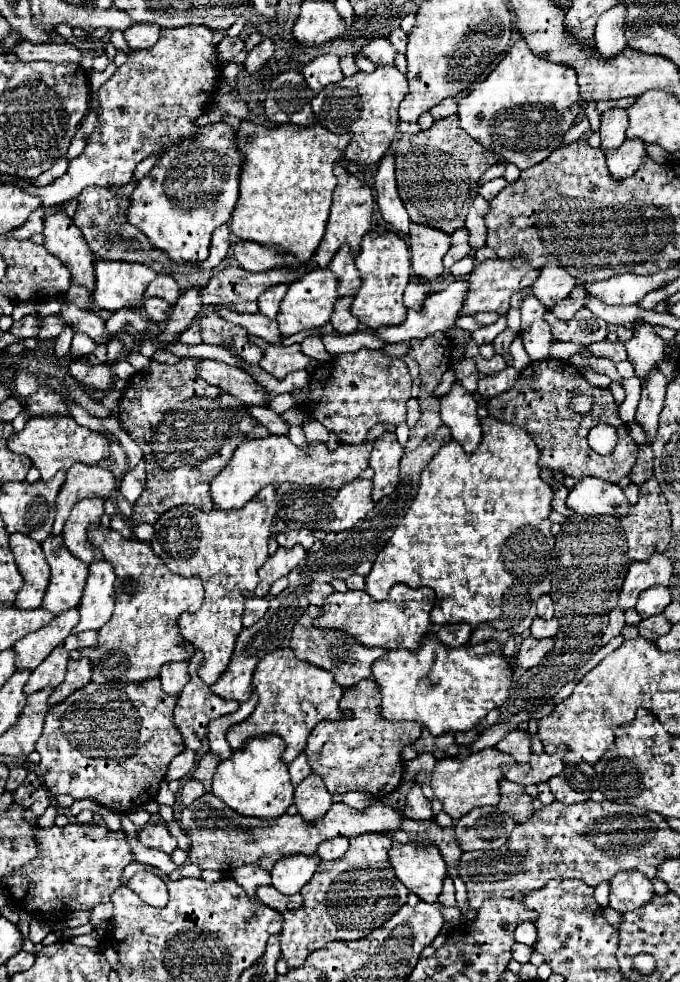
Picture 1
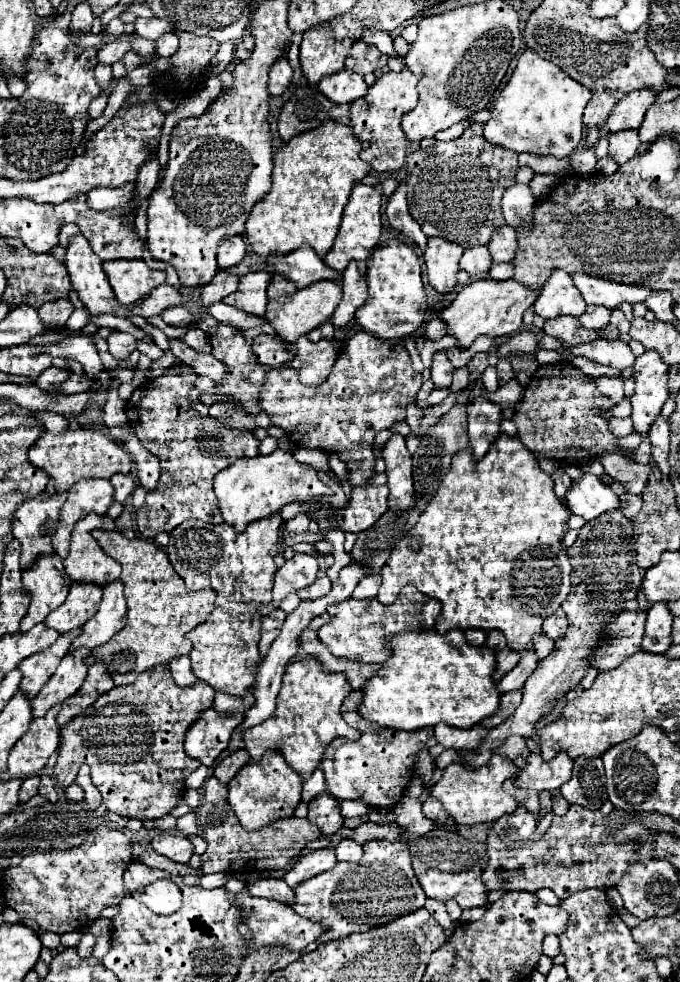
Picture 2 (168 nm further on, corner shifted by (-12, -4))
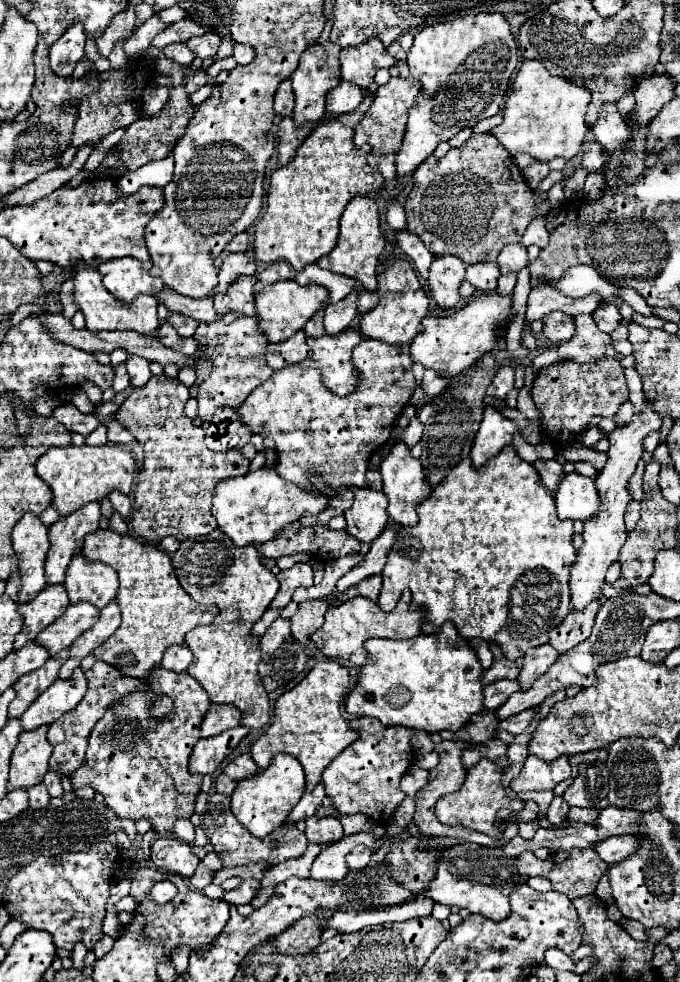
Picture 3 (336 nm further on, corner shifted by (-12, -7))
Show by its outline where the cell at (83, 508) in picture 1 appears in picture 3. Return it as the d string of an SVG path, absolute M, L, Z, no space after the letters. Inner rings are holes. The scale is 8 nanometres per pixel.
M83 554L71 560L67 570L65 588L69 594L69 602L91 602L99 610L107 606L119 588L119 580L115 570L101 562L87 562Z

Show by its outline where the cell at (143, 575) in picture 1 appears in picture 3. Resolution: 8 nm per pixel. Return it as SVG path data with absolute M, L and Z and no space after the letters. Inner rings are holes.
M99 528L87 534L83 554L89 562L99 560L111 566L117 572L121 584L117 592L117 604L123 616L121 626L91 654L95 660L103 660L131 678L145 678L153 668L159 666L167 646L183 644L183 638L189 630L211 624L219 614L215 606L211 606L207 612L199 610L189 594L179 586L169 554L153 544L141 542L135 536L115 534L111 528Z

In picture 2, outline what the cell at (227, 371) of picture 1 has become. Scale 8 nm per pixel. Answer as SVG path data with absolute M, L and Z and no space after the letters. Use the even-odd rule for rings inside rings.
M171 339L171 353L177 359L181 359L181 363L193 367L193 371L199 377L209 377L215 383L221 383L227 377L227 367L223 367L223 363L219 363L219 359L215 359L209 353L197 353L179 339Z

